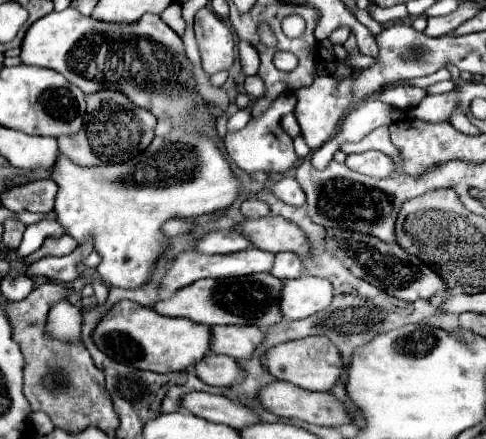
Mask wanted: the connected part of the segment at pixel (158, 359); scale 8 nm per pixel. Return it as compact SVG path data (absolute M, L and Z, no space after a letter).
M133 301L117 303L97 325L93 339L111 359L155 373L183 371L211 351L211 327L183 317L163 317Z

